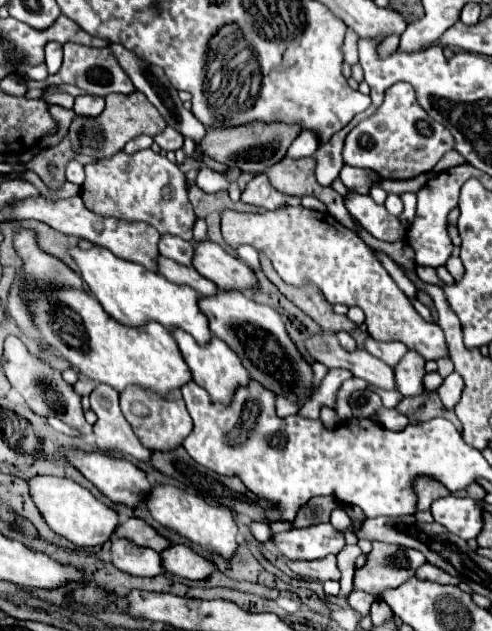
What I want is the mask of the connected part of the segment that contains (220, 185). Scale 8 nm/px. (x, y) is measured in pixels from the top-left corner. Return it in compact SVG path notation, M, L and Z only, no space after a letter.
M203 168L203 170L199 170L199 174L197 174L197 178L195 178L195 184L197 184L203 192L211 194L211 192L225 190L225 188L229 186L229 182L235 180L235 178L237 178L237 170L231 170L229 176L223 176L223 174L215 172L215 170Z

